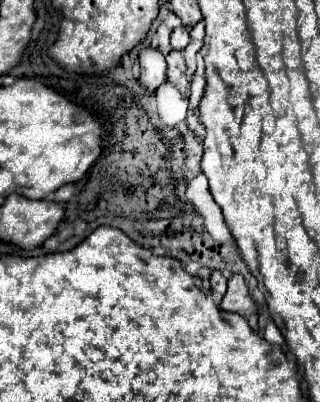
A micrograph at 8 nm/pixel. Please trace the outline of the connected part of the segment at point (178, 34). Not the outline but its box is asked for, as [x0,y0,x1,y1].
[172,25,190,51]

